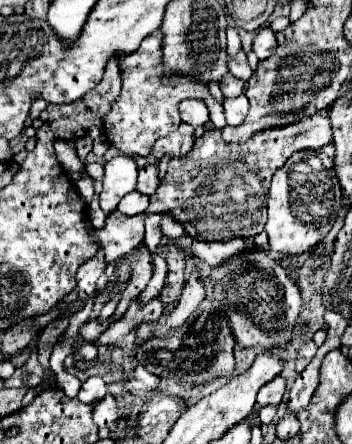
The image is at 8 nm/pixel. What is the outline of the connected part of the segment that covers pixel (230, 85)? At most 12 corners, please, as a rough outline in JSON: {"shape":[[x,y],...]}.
{"shape":[[232,73],[220,81],[224,97],[238,97],[246,83]]}

